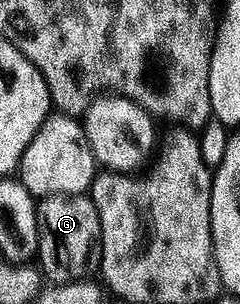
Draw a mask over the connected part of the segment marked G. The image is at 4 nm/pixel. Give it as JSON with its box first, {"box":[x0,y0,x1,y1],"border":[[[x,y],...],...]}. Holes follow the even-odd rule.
{"box":[38,195,102,285],"border":[[[87,195],[50,197],[38,205],[39,257],[38,262],[51,285],[68,285],[87,277],[92,252],[102,239],[99,210]],[[86,274],[86,275],[85,275]]]}

